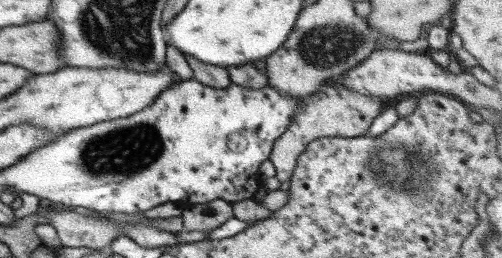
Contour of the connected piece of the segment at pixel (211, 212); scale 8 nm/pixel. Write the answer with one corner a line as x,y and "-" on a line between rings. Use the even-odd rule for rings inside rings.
222,199
193,204
190,209
184,210
182,215
186,231
210,231
232,218
233,205

